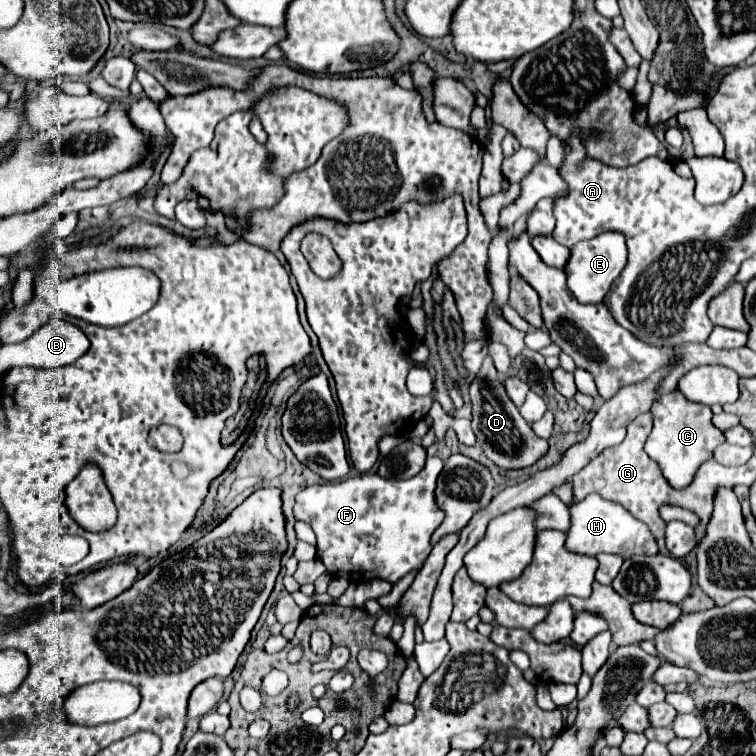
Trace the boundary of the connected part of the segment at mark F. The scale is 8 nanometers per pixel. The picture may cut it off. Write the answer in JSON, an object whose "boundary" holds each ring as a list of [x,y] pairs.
{"boundary":[[[428,456],[426,466],[408,480],[388,480],[378,474],[362,474],[338,482],[308,486],[296,496],[294,514],[312,524],[318,538],[318,558],[332,576],[348,580],[380,578],[396,584],[412,570],[420,570],[428,558],[430,536],[444,520],[434,490],[442,460]]]}

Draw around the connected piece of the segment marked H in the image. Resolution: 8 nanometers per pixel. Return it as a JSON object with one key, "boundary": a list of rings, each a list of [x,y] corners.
{"boundary":[[[590,494],[582,502],[570,506],[570,514],[572,514],[572,526],[566,532],[568,534],[566,548],[570,552],[586,556],[596,556],[600,552],[606,552],[606,554],[618,554],[622,558],[634,554],[646,554],[646,556],[658,554],[658,544],[648,526],[638,518],[634,518],[630,512],[626,512],[626,508],[622,508],[616,502],[608,502],[598,494]]]}

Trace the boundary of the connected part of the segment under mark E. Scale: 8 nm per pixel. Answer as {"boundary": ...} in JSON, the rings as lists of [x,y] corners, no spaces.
{"boundary":[[[602,232],[600,236],[578,242],[572,246],[572,256],[566,264],[566,274],[568,274],[568,288],[576,296],[580,304],[598,304],[610,290],[612,282],[620,276],[628,262],[628,248],[622,232]]]}

